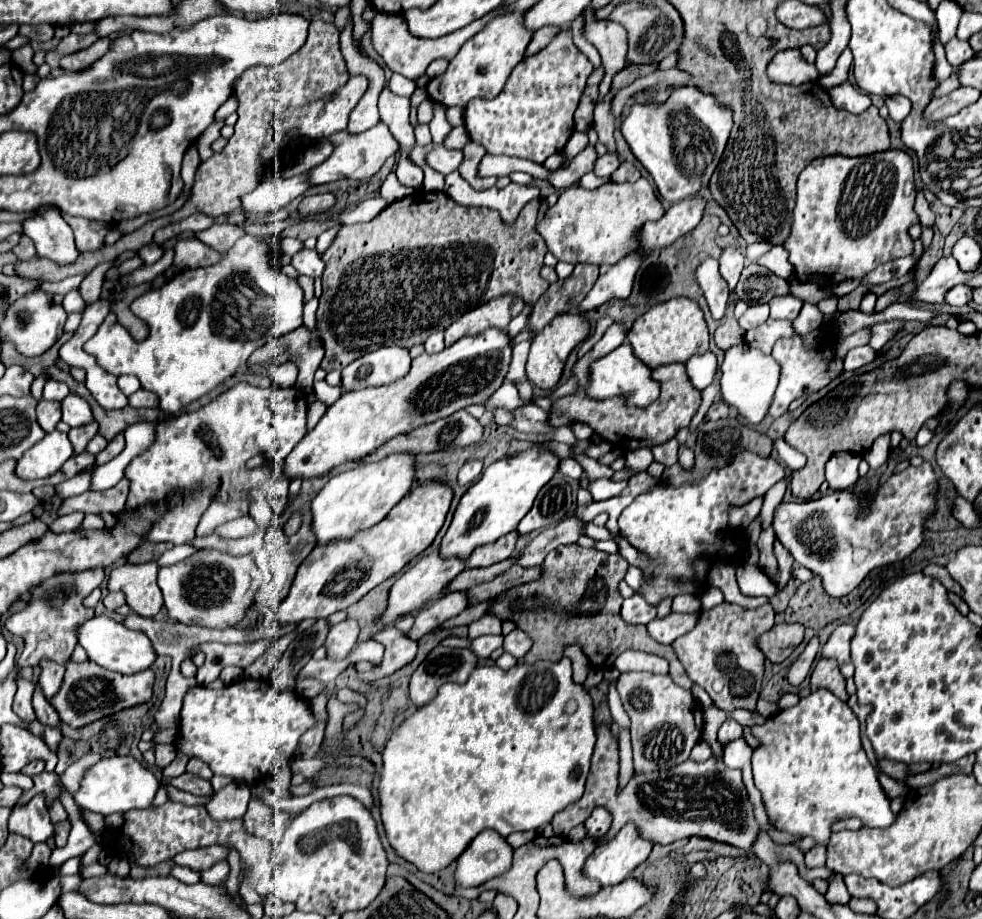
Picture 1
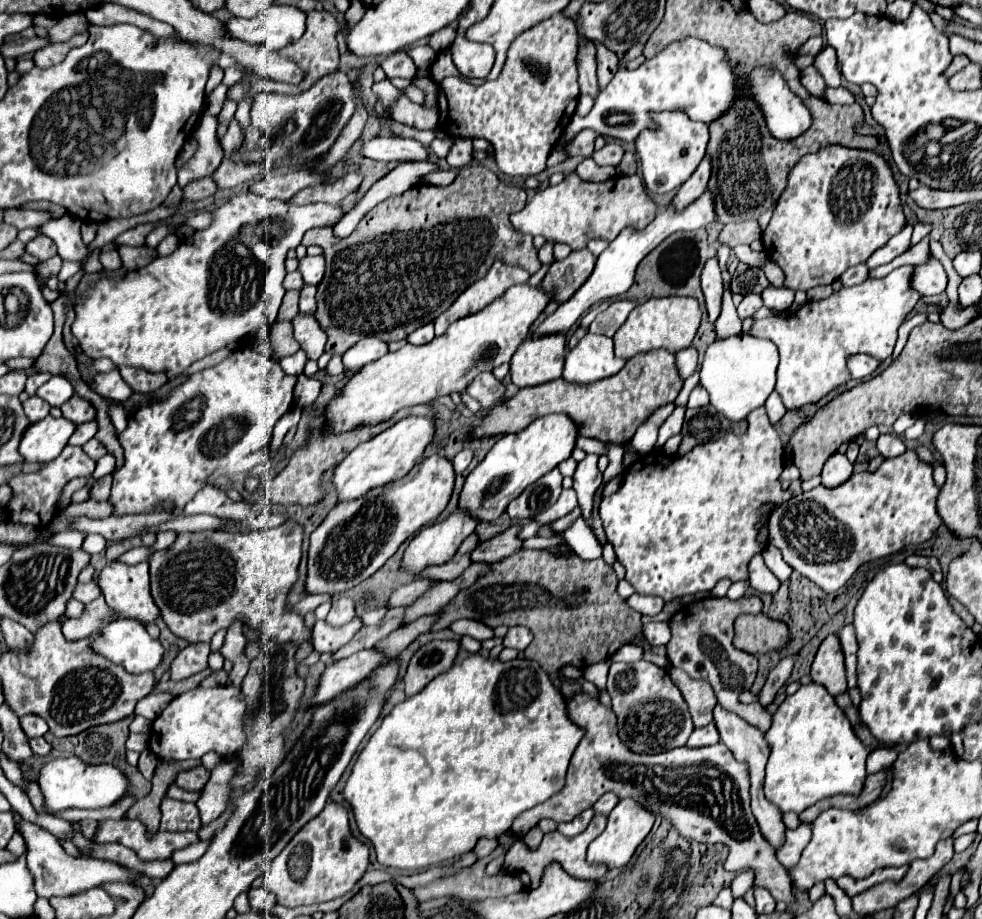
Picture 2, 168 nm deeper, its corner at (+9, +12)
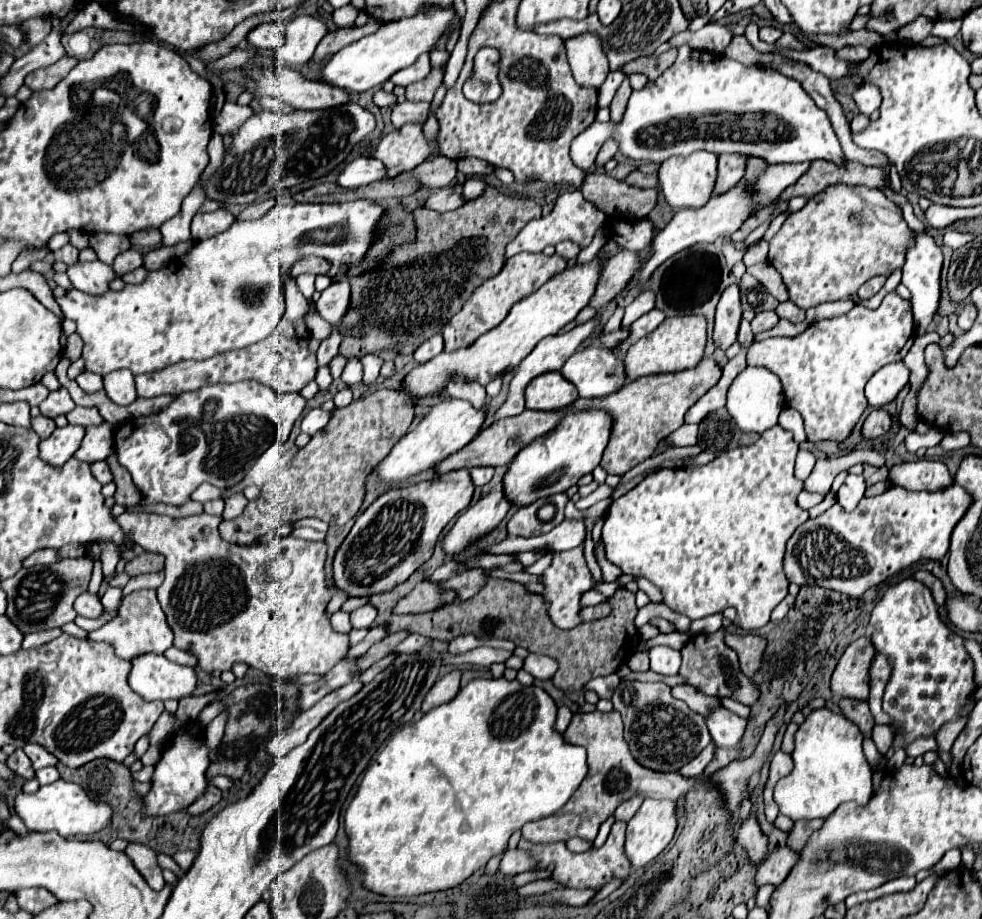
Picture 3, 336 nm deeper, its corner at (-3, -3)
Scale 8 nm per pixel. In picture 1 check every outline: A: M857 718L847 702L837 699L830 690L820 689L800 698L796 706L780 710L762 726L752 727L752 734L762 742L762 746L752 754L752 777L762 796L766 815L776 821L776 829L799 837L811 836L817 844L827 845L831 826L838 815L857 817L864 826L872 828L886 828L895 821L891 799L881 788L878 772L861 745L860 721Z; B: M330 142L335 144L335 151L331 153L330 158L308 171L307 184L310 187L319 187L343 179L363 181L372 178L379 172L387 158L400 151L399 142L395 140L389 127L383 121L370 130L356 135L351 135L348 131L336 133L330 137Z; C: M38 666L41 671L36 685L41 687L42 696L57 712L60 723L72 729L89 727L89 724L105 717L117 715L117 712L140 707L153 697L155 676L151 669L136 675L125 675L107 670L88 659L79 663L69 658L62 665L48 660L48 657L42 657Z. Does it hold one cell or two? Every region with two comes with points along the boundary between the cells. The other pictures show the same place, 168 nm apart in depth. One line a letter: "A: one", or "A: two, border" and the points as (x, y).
A: one
B: one
C: two, border (64, 665), (60, 686), (48, 699)

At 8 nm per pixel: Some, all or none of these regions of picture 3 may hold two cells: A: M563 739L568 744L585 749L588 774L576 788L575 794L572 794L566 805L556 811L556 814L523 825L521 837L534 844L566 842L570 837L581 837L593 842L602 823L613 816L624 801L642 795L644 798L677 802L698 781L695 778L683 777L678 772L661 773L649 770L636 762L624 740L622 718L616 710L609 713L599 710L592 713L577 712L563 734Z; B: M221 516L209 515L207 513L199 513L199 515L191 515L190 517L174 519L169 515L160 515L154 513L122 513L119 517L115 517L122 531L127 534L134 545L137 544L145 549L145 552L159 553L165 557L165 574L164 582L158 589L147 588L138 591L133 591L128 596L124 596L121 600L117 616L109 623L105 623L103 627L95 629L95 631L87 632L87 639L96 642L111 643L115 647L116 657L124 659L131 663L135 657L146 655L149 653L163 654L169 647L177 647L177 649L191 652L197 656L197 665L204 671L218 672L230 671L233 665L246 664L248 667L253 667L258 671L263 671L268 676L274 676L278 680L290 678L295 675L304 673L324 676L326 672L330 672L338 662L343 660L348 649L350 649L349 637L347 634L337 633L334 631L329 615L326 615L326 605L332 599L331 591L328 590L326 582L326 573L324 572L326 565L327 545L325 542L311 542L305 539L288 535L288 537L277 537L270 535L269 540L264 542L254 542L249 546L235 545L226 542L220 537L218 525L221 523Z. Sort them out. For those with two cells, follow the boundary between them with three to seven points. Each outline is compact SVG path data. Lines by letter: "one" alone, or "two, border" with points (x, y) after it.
A: one
B: two, border (155, 589), (156, 598), (165, 615), (167, 625), (173, 634), (173, 645)

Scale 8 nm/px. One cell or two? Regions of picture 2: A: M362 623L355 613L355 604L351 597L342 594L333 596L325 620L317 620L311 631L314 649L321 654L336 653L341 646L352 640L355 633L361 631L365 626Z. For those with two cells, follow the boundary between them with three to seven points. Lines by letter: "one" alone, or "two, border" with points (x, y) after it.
A: two, border (356, 617), (337, 627), (329, 625), (325, 620)

